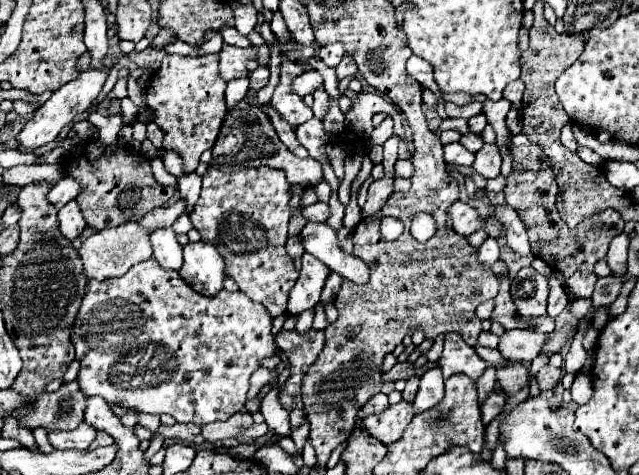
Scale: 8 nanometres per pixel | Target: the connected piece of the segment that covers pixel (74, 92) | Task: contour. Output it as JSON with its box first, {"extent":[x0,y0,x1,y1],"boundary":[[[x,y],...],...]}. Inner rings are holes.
{"extent":[18,60,112,152],"boundary":[[[106,60],[104,62],[104,70],[86,70],[86,72],[80,72],[78,78],[74,78],[72,82],[68,82],[66,86],[62,86],[60,90],[52,92],[50,100],[44,102],[44,106],[40,106],[34,116],[22,126],[22,130],[18,132],[18,142],[22,146],[22,152],[26,150],[34,150],[38,146],[44,146],[52,140],[56,140],[56,136],[60,134],[60,130],[64,126],[68,126],[76,116],[80,116],[90,104],[94,104],[94,100],[98,98],[98,94],[102,92],[104,88],[104,82],[108,80],[110,76],[110,70],[112,70],[112,62]]]}

